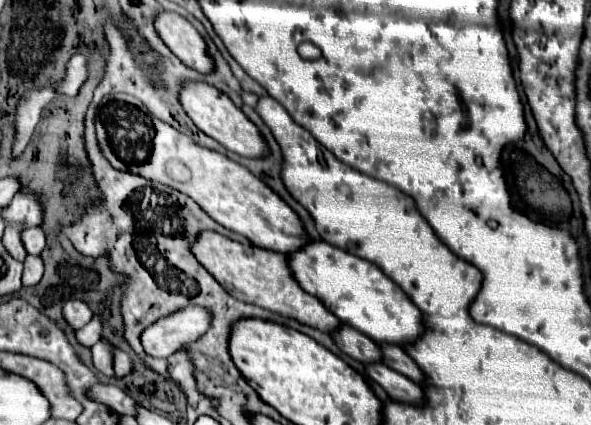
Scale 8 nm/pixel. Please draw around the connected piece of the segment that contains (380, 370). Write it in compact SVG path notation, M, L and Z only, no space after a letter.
M382 362L380 364L368 364L366 374L374 382L378 382L388 392L388 396L396 402L420 402L420 398L424 398L422 386L418 386L416 382L408 380L406 376L388 368Z

